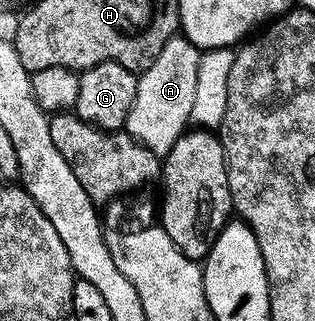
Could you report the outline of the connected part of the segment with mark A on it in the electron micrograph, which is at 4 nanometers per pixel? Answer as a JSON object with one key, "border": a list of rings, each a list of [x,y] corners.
{"border":[[[177,35],[170,39],[170,43],[166,43],[166,47],[162,47],[162,55],[158,55],[155,63],[139,74],[138,99],[134,99],[126,131],[155,157],[168,157],[170,151],[174,151],[174,143],[178,143],[178,139],[189,132],[201,56],[201,50],[193,47],[187,37]]]}

